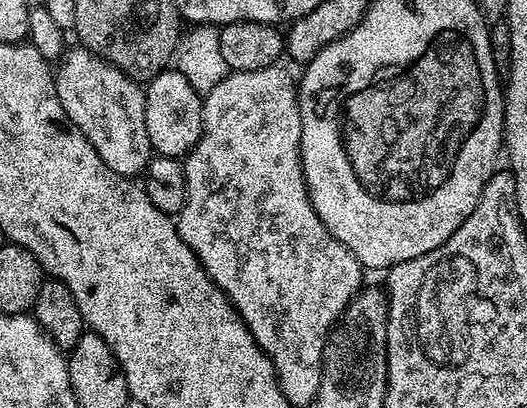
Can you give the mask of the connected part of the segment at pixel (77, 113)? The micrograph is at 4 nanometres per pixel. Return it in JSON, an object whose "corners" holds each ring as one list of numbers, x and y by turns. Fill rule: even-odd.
{"corners":[[69,48,59,64,55,72,57,97,73,125,116,174,131,179,143,174,154,152,144,122,146,95,141,84,90,49]]}

